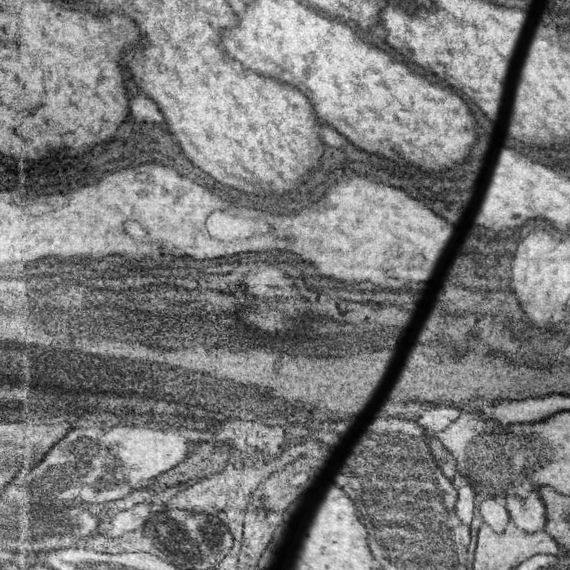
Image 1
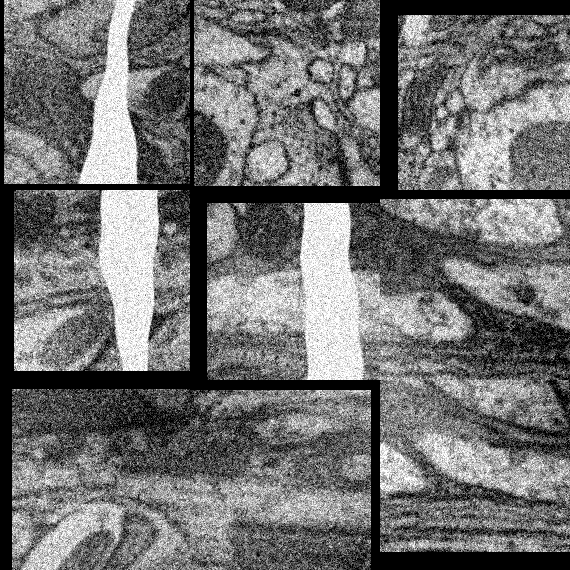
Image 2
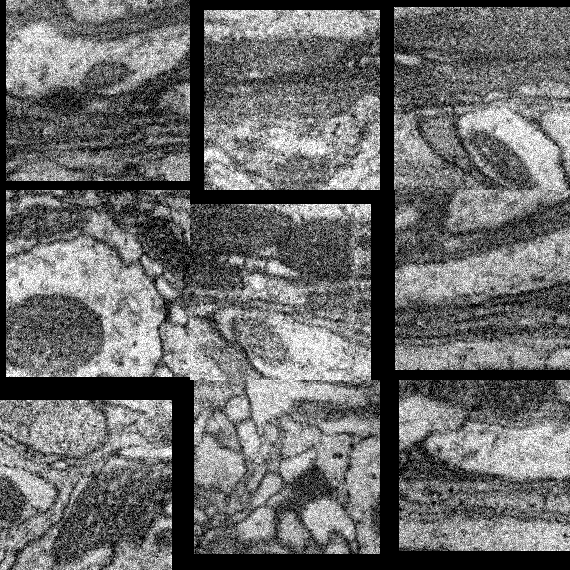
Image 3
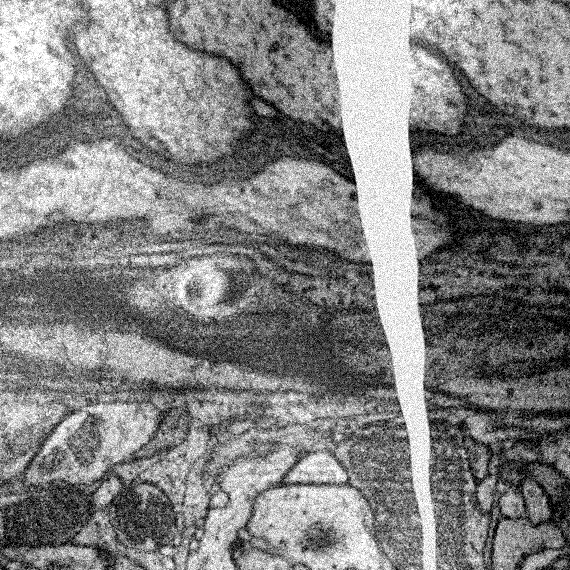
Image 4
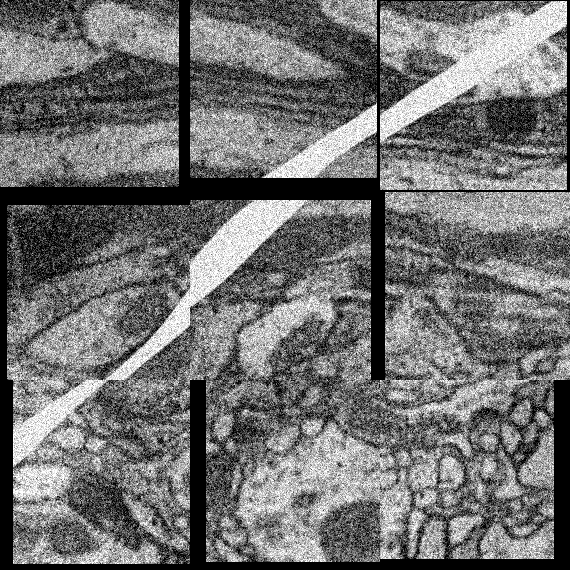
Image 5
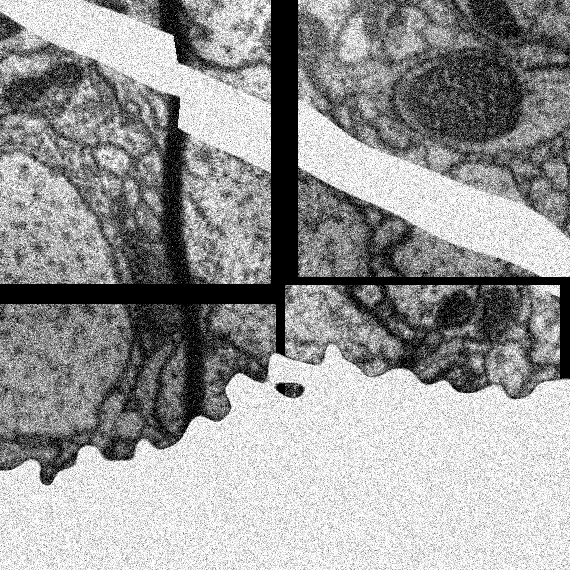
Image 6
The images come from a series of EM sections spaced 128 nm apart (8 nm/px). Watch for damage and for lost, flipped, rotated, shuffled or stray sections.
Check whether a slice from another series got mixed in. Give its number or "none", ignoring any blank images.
6

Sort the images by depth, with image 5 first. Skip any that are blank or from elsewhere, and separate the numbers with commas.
5, 3, 2, 4, 1

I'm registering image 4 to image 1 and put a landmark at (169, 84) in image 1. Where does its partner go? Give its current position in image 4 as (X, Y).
(130, 82)

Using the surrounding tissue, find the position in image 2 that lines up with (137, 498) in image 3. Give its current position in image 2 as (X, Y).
(24, 92)

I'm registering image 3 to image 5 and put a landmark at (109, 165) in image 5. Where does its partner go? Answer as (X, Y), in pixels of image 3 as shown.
(454, 546)

